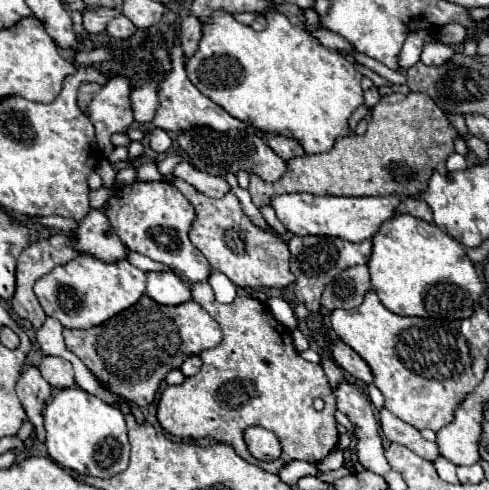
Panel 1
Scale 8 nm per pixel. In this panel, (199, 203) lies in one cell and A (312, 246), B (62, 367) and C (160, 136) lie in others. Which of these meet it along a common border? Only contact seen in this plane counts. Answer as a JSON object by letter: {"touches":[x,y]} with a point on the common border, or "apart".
{"A":{"touches":[289,262]},"B":"apart","C":"apart"}

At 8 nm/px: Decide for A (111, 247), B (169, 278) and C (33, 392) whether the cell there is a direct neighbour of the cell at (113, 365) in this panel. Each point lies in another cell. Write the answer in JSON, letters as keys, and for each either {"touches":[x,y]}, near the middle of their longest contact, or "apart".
{"A":"apart","B":{"touches":[166,304]},"C":"apart"}

